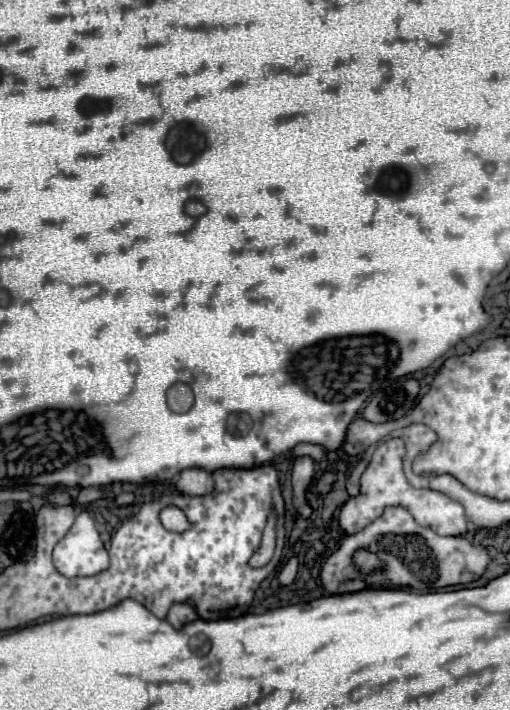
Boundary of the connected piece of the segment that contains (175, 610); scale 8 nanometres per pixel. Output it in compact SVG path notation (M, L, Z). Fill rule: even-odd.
M176 603L176 605L172 605L172 609L168 611L168 617L166 617L166 621L174 629L182 629L186 623L192 623L196 619L198 619L198 615L196 615L194 607L188 605L188 603Z

